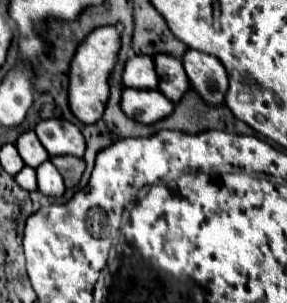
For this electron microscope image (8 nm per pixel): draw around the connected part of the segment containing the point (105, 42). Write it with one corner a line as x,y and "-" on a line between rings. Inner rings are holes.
114,26
96,28
76,50
70,62
70,84
68,84
68,106
72,114
82,124
92,124
100,120
100,112
104,112
104,104
108,102
108,76
114,68
116,54
120,50
120,34

